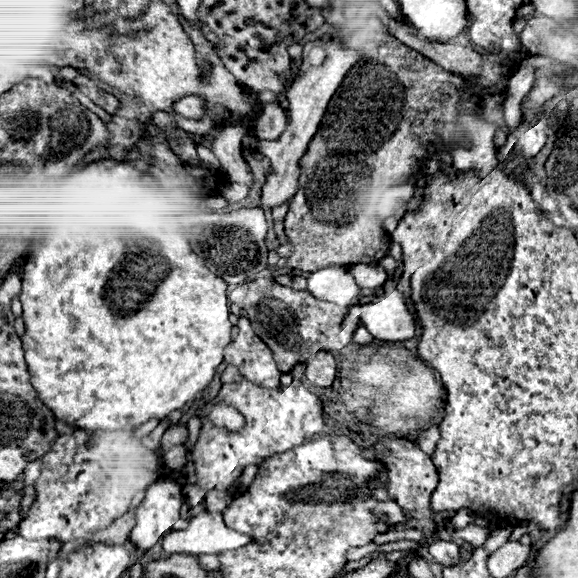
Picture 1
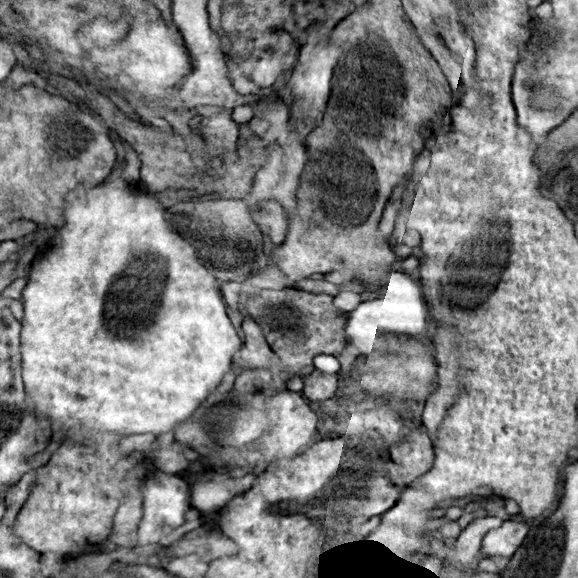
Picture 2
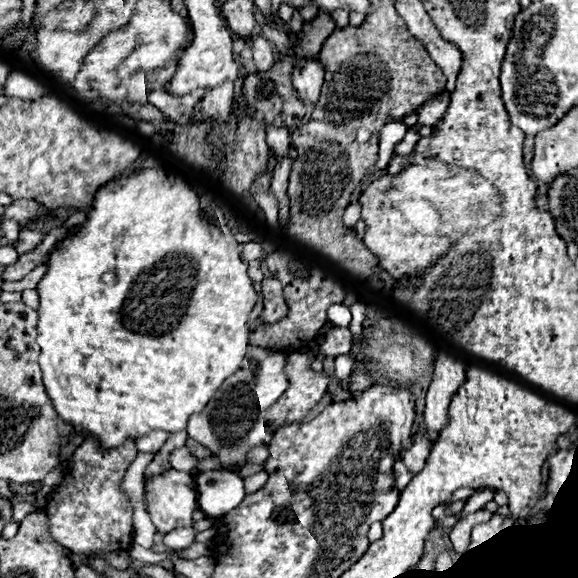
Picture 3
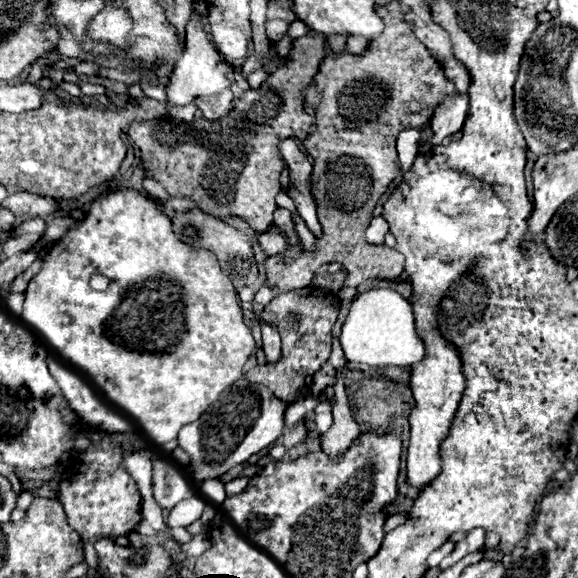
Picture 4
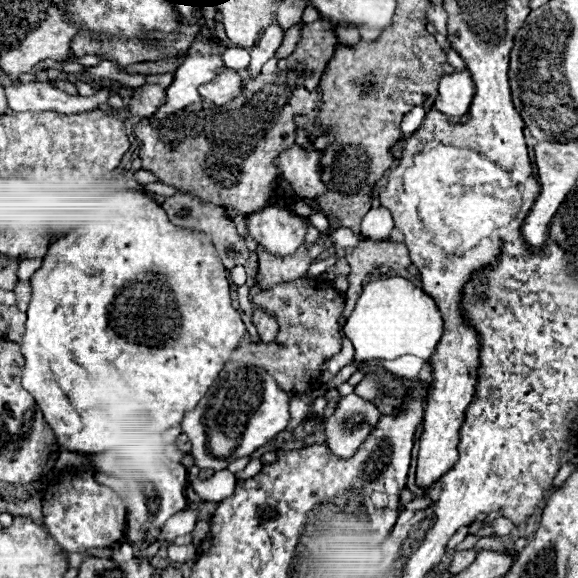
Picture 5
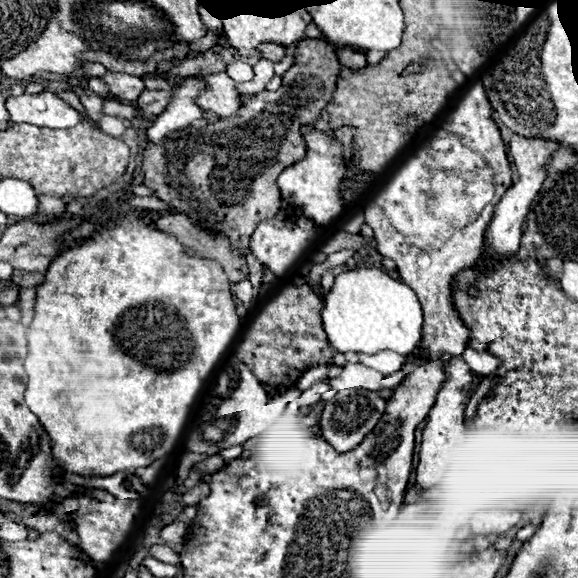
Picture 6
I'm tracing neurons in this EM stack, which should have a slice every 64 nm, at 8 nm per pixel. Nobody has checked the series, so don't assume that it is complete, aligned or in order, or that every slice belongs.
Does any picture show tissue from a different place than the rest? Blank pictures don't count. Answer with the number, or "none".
none

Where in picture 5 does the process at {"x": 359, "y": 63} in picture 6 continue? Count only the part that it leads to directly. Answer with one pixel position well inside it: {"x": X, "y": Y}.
{"x": 347, "y": 37}

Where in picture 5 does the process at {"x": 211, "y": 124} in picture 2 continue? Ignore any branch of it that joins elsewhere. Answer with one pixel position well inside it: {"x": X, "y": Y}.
{"x": 228, "y": 84}

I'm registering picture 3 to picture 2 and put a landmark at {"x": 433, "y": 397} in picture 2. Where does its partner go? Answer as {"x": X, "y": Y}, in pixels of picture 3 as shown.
{"x": 434, "y": 384}

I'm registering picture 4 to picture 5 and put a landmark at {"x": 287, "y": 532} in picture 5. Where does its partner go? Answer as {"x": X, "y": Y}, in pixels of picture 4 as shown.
{"x": 274, "y": 544}

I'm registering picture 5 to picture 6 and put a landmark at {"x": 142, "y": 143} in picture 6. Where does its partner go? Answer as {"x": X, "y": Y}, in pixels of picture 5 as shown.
{"x": 141, "y": 131}

